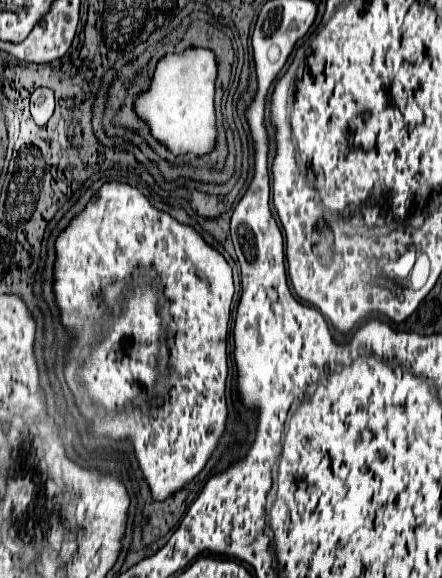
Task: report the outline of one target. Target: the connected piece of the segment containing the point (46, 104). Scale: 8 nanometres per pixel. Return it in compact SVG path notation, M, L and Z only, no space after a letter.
M37 88L31 94L31 116L39 126L43 126L51 118L53 108L55 108L55 94L51 88Z

